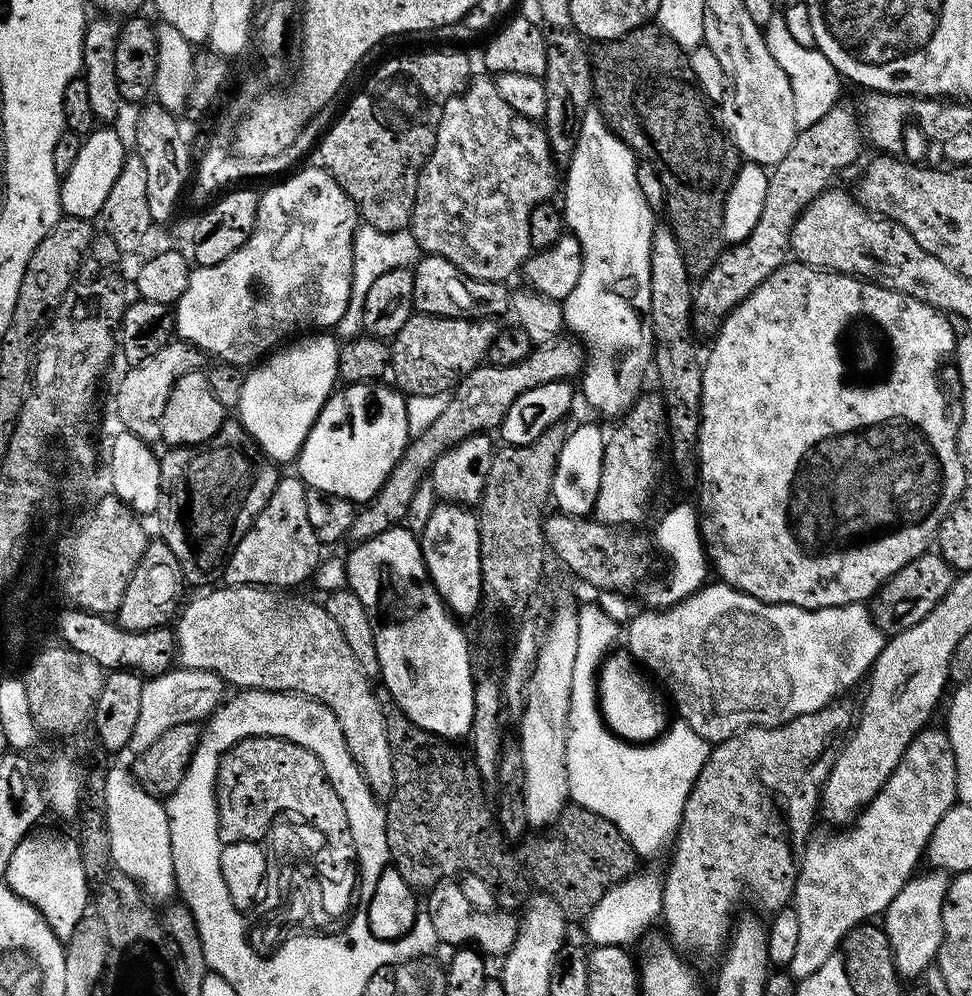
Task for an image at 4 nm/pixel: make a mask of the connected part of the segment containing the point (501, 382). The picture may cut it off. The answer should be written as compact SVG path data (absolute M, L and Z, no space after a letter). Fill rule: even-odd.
M561 338L553 344L533 347L532 353L522 358L522 362L505 368L484 362L479 368L470 370L470 374L461 376L459 384L447 397L449 400L445 402L444 409L417 436L415 433L409 439L394 470L390 470L376 497L367 501L357 511L352 523L351 539L354 538L353 541L356 542L369 540L388 528L403 525L408 518L414 490L418 490L421 482L431 473L433 462L468 436L483 433L485 430L499 429L506 410L510 410L510 406L514 406L514 402L519 396L526 394L526 390L534 390L534 386L546 386L546 382L571 381L572 376L579 377L584 371L586 352L575 339L572 340Z

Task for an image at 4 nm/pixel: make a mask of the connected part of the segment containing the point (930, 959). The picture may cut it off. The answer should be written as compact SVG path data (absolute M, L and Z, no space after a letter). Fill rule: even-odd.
M928 870L925 876L913 875L907 884L898 890L894 902L882 914L882 927L890 938L896 971L901 977L923 977L933 967L936 955L940 953L940 943L944 937L942 906L948 889L949 873Z

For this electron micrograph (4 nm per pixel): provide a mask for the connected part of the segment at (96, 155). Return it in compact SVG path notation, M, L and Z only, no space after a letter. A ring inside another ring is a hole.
M112 126L97 127L81 143L78 158L74 158L74 166L70 166L60 182L60 207L65 217L77 216L80 220L99 217L106 202L106 194L110 194L110 186L114 186L114 178L118 178L118 170L122 170L126 155L116 130Z

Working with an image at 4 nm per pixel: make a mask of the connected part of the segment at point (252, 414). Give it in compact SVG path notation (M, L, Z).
M304 334L261 359L253 372L245 375L238 419L269 461L280 465L299 457L308 431L337 387L339 357L340 344L335 335Z

